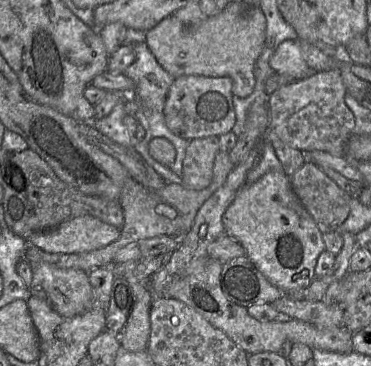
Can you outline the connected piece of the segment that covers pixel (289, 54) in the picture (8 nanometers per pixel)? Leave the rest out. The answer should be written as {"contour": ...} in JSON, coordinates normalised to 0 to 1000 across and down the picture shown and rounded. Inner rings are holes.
{"contour":[[[803,112],[760,115],[725,167],[739,197],[784,210],[792,221],[830,210],[841,197],[817,161]]]}

